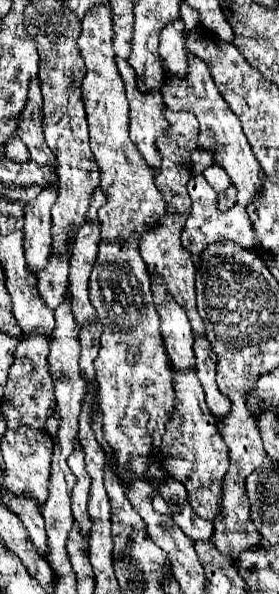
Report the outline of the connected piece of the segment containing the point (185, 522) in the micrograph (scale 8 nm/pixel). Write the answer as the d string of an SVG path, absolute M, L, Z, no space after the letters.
M187 504L179 514L173 514L173 520L175 520L175 522L181 526L181 530L183 530L189 538L193 538L193 540L203 540L203 542L207 542L207 540L211 538L211 534L213 534L213 524L207 522L207 520L203 520L203 518L199 518L189 504Z

